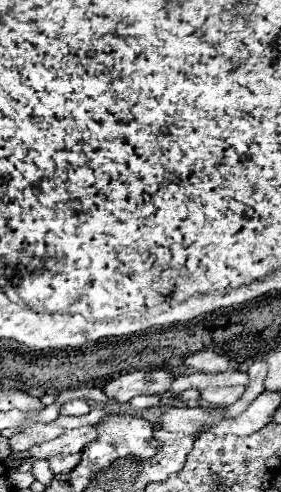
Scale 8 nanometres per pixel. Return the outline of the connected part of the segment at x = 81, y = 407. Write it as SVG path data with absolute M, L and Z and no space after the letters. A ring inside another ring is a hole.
M71 400L71 402L65 402L61 406L61 412L89 412L91 406L87 404L87 400Z

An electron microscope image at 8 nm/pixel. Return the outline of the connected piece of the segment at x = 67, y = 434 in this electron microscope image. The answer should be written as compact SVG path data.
M89 424L89 426L81 426L75 430L65 430L59 438L37 444L29 450L31 458L49 458L53 454L73 454L73 452L81 452L85 444L97 440L97 424Z

